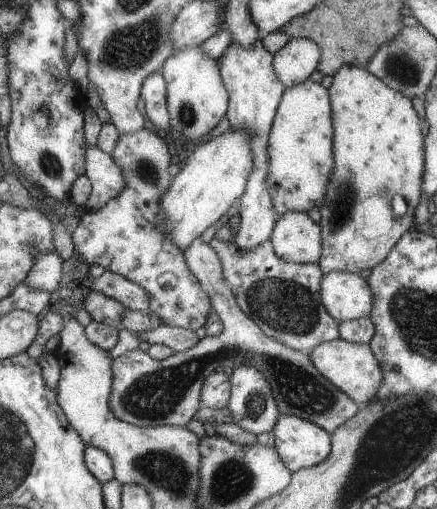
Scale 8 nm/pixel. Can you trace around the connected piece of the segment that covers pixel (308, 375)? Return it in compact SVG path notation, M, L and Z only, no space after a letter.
M197 236L187 248L185 248L184 256L189 270L193 272L193 276L199 280L203 290L207 293L211 301L212 310L217 312L218 316L224 319L223 331L218 336L206 336L196 342L193 348L189 350L175 352L165 360L153 360L149 353L141 351L141 349L125 352L121 356L112 359L112 388L109 397L110 408L113 414L122 421L145 428L155 428L157 426L175 425L185 427L185 425L194 418L195 413L201 406L201 388L205 379L223 367L230 366L233 369L237 366L255 366L265 380L269 382L269 388L273 392L275 404L279 408L280 414L291 414L317 424L323 430L333 434L342 424L345 424L358 410L358 404L347 396L341 389L337 388L333 382L329 382L327 378L311 364L311 358L308 353L293 350L269 336L263 334L261 328L247 316L235 300L235 295L224 279L222 266L217 256L217 252L213 250L212 243L203 241L202 236Z

